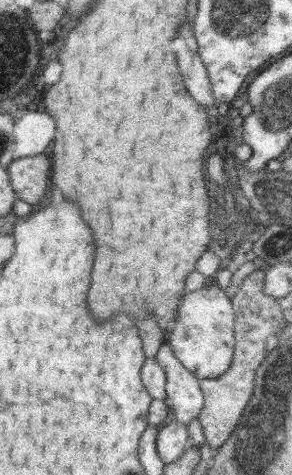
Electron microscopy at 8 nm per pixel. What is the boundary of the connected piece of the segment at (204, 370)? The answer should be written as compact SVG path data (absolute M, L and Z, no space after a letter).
M211 282L184 295L177 311L174 330L168 338L176 358L197 379L215 379L224 375L233 361L235 351L235 310L226 291Z

